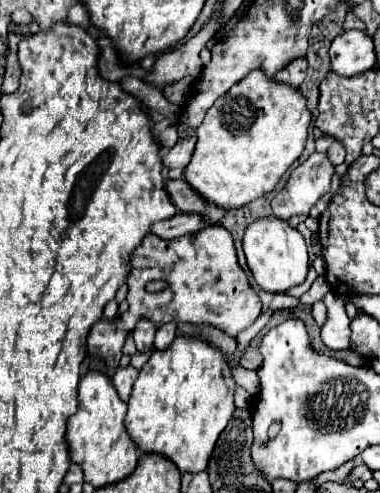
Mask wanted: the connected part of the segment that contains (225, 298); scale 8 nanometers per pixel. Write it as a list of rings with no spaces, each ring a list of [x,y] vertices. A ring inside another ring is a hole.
[[[212,225],[192,237],[178,239],[160,239],[154,233],[148,233],[142,245],[132,253],[126,301],[130,305],[126,313],[110,321],[98,321],[88,337],[88,353],[102,357],[110,367],[118,367],[124,339],[140,317],[148,317],[156,325],[168,321],[208,323],[220,327],[228,335],[238,335],[258,319],[262,309],[258,295],[238,265],[234,239],[222,225]],[[150,281],[164,281],[166,287],[158,293],[148,293],[146,285]]]

